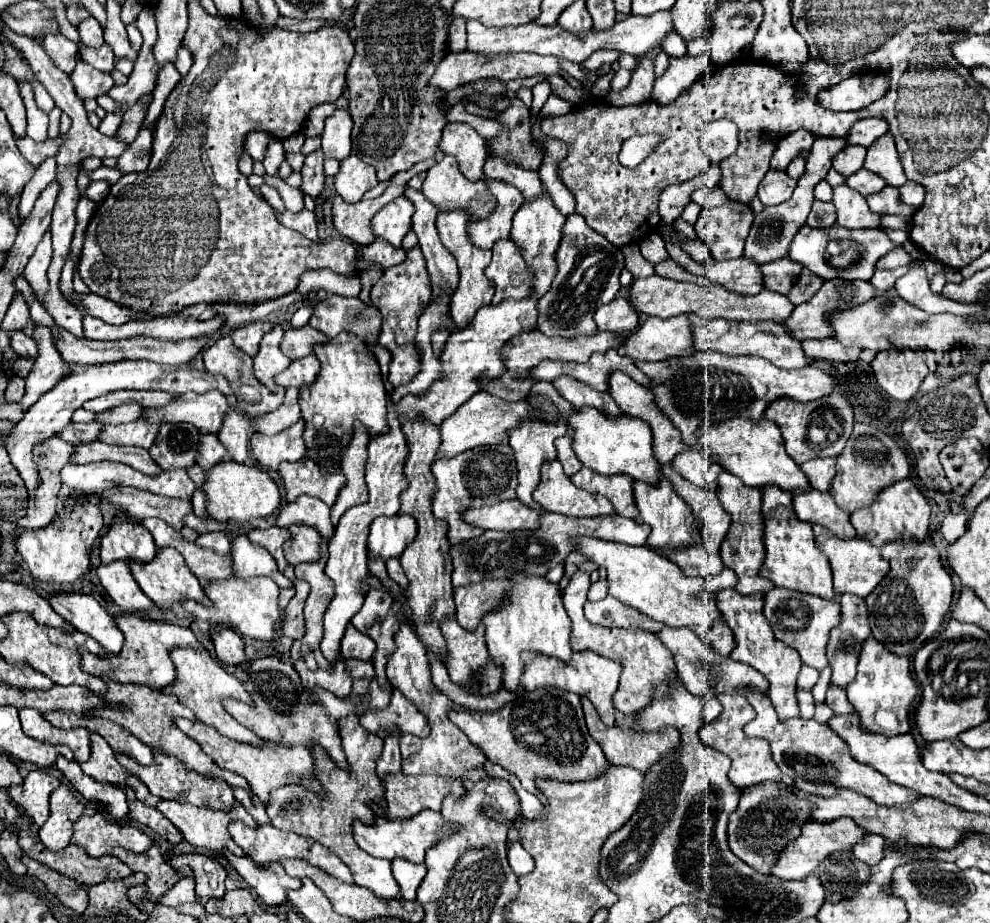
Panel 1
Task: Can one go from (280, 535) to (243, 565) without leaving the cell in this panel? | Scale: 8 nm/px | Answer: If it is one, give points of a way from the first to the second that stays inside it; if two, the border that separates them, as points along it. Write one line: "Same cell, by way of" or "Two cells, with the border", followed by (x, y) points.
Two cells, with the border (247, 536), (250, 542), (263, 546), (268, 550), (276, 561), (280, 572), (283, 573)

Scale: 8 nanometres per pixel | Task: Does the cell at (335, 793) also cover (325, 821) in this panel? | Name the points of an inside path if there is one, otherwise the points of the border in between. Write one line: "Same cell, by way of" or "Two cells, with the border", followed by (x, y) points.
Same cell, by way of (335, 809)

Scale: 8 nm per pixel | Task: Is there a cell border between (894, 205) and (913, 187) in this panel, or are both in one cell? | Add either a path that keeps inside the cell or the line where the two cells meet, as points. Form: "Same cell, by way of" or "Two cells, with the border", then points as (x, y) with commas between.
Two cells, with the border (899, 187), (900, 198), (904, 202), (906, 202), (906, 204), (911, 204), (912, 206), (915, 206), (917, 209)

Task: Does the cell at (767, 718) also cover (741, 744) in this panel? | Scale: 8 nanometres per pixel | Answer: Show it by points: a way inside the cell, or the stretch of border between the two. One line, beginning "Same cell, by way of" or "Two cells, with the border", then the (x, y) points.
Two cells, with the border (745, 695), (756, 711), (756, 715), (749, 724), (744, 726), (744, 732), (748, 736), (763, 738), (769, 742), (772, 758), (774, 758), (787, 779)

